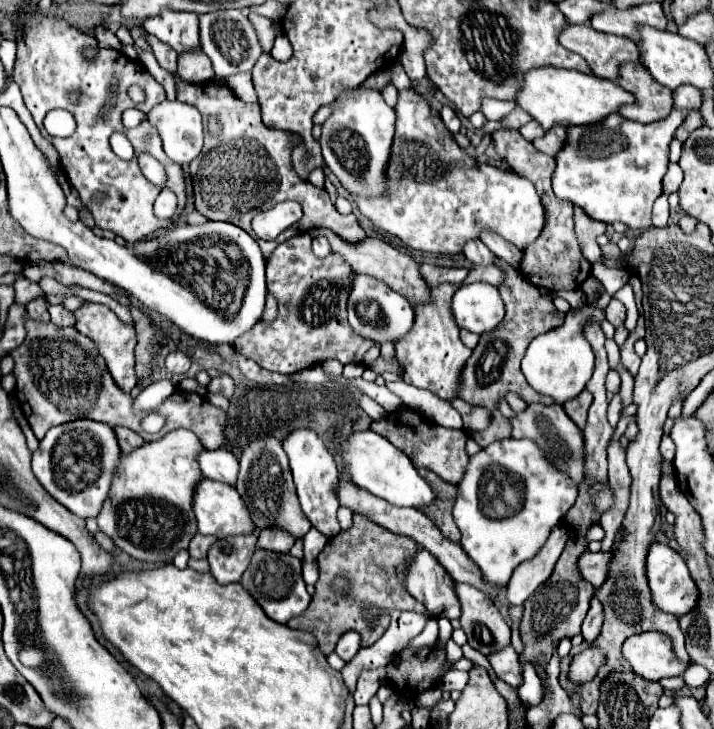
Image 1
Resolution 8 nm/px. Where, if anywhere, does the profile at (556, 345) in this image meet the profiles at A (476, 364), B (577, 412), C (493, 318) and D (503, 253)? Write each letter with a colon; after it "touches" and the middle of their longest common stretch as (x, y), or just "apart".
A: touches (523, 358)
B: touches (575, 396)
C: apart
D: apart

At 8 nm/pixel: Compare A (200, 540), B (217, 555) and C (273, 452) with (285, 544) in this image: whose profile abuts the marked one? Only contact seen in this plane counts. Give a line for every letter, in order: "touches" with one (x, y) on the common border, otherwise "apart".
A: apart
B: touches (257, 538)
C: touches (280, 528)

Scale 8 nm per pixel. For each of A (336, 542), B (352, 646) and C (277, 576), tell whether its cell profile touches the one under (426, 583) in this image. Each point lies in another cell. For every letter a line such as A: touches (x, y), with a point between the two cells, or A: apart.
A: touches (407, 588)
B: apart
C: apart

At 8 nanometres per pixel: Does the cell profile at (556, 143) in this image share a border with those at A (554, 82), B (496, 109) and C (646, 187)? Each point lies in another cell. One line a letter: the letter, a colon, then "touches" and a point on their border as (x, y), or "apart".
A: touches (555, 126)
B: apart
C: touches (564, 143)

